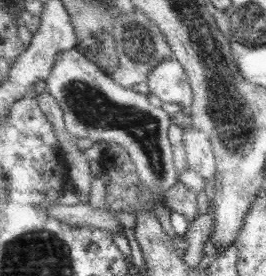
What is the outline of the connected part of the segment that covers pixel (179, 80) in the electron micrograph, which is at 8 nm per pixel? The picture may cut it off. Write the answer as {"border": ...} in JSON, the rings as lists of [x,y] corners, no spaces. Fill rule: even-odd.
{"border":[[[166,60],[159,63],[145,83],[163,103],[177,103],[184,112],[189,112],[194,94],[191,81],[179,61]]]}

